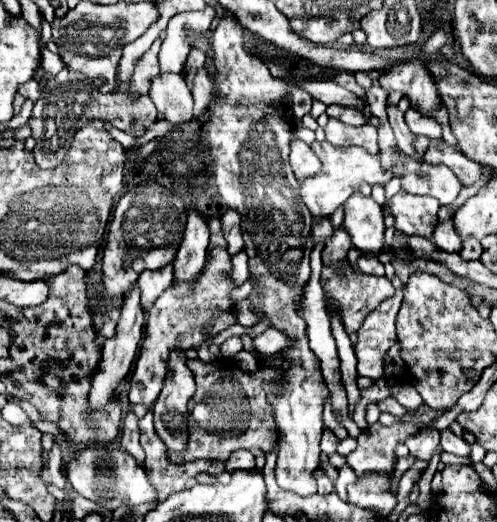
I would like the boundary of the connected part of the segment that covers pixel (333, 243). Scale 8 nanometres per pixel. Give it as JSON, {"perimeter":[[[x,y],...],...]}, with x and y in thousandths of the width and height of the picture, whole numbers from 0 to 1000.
{"perimeter":[[[678,437],[666,452],[666,460],[650,475],[650,506],[654,510],[682,510],[686,498],[698,494],[702,475],[706,475],[706,452],[698,452],[694,437]]]}

